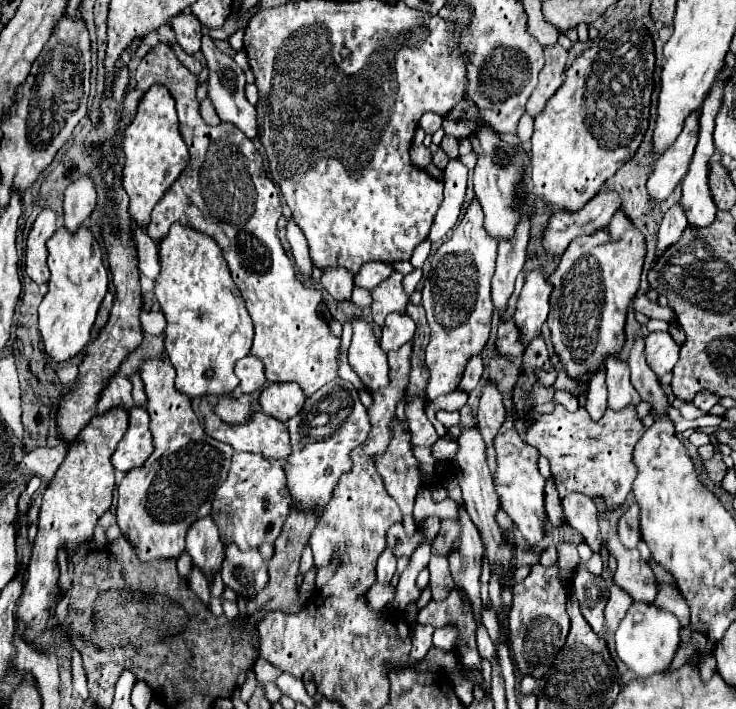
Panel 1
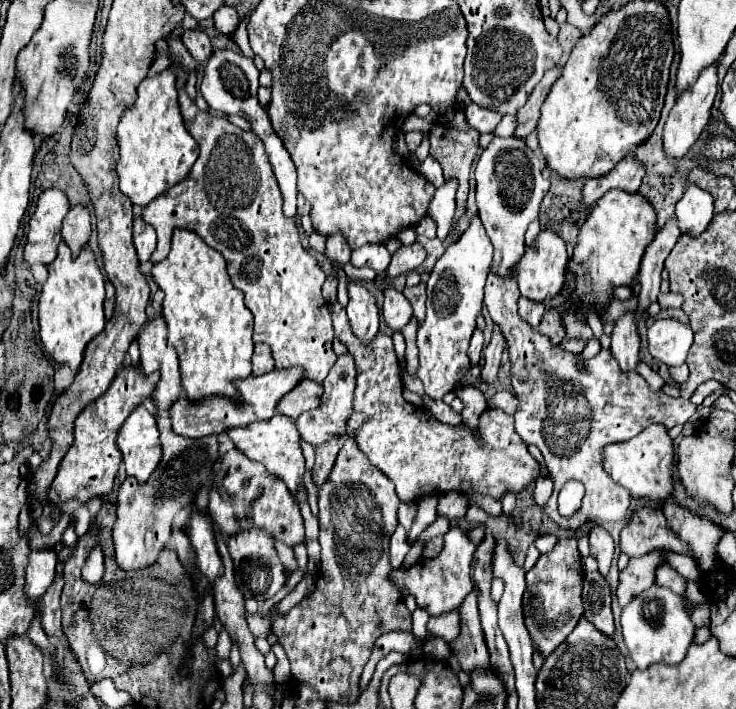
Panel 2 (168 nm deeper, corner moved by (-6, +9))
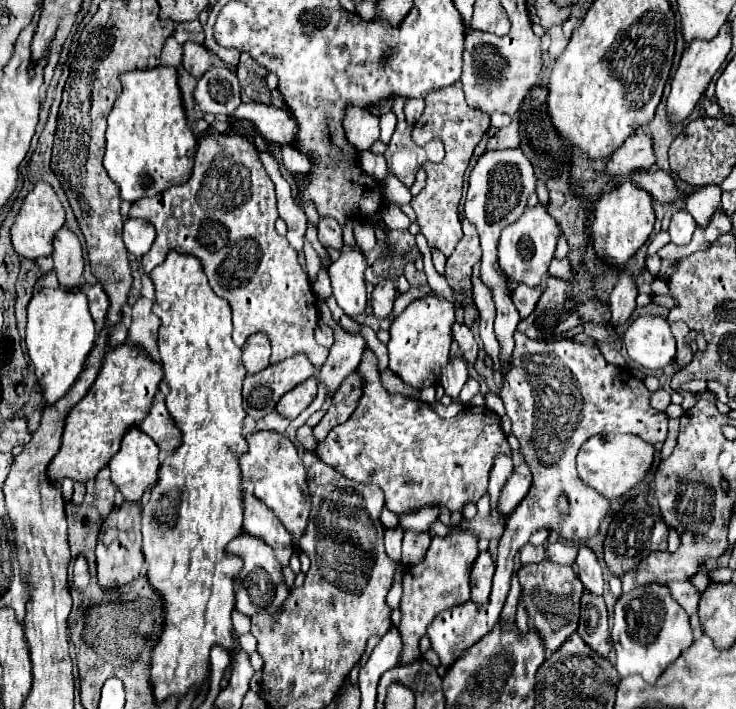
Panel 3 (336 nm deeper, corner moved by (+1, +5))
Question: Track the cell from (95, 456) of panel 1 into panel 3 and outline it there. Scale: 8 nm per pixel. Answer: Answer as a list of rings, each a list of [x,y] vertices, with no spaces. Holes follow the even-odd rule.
[[[120,344],[110,350],[102,360],[102,368],[90,392],[70,410],[66,418],[60,452],[54,456],[48,468],[50,478],[72,478],[74,482],[94,480],[98,470],[104,468],[118,452],[126,430],[138,426],[146,418],[146,412],[150,412],[160,380],[162,366],[156,360],[150,360],[140,346]]]

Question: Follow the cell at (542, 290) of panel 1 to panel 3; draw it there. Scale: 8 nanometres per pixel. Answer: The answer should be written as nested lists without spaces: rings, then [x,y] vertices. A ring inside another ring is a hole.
[[[538,202],[534,208],[526,206],[526,212],[514,224],[510,224],[502,230],[502,236],[498,240],[500,268],[512,280],[524,282],[528,286],[542,284],[542,280],[548,278],[548,264],[554,258],[558,236],[560,236],[560,226],[548,214],[548,208],[544,204]]]

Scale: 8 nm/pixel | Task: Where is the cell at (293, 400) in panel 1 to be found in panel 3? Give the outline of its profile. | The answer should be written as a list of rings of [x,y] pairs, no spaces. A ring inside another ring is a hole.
[[[310,378],[298,384],[298,388],[292,388],[290,392],[286,392],[286,396],[282,396],[282,400],[278,402],[276,410],[282,416],[294,420],[302,410],[306,410],[312,404],[314,398],[316,398],[316,378]]]

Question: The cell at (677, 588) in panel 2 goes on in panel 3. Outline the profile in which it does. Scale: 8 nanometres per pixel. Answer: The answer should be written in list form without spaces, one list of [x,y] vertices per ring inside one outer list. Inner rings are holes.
[[[674,582],[670,584],[672,590],[672,598],[690,614],[694,616],[698,612],[698,600],[700,600],[700,592],[690,584],[690,582]]]

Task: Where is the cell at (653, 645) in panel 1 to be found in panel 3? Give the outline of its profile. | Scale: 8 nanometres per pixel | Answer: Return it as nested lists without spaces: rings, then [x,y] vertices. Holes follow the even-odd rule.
[[[646,584],[638,586],[628,594],[622,594],[614,606],[614,624],[612,638],[616,650],[616,670],[618,674],[642,676],[648,684],[654,684],[656,678],[672,664],[682,650],[692,642],[692,628],[684,608],[670,596],[670,588],[664,584]]]

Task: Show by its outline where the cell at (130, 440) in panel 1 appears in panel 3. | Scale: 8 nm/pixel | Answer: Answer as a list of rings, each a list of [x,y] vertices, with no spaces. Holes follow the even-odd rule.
[[[132,428],[124,434],[118,454],[110,460],[110,480],[124,500],[138,502],[158,482],[158,446],[150,436]]]

